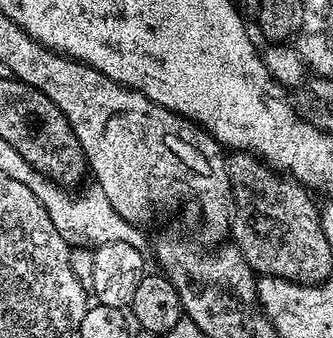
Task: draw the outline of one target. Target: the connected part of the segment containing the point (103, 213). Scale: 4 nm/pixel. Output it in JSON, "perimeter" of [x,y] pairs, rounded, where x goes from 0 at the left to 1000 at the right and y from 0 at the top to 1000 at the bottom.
{"perimeter":[[[129,524],[123,533],[108,533],[105,580],[126,598],[126,609],[138,612],[162,675],[174,680],[174,692],[207,722],[207,731],[291,734],[327,716],[375,716],[405,737],[441,743],[450,710],[447,701],[441,710],[426,686],[432,680],[366,642],[366,633],[330,607],[330,592],[318,586],[309,562],[294,550],[273,553],[228,580],[213,580],[207,571],[213,565],[195,547],[174,547]]]}

